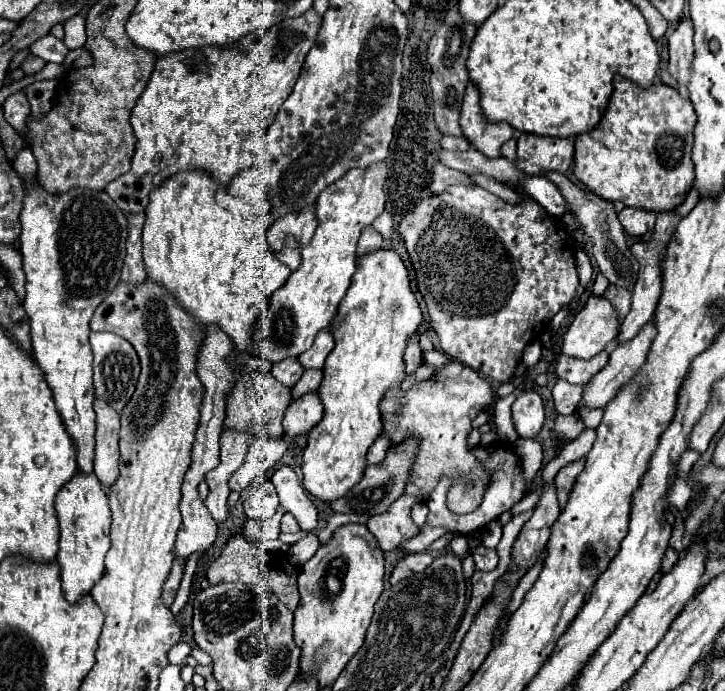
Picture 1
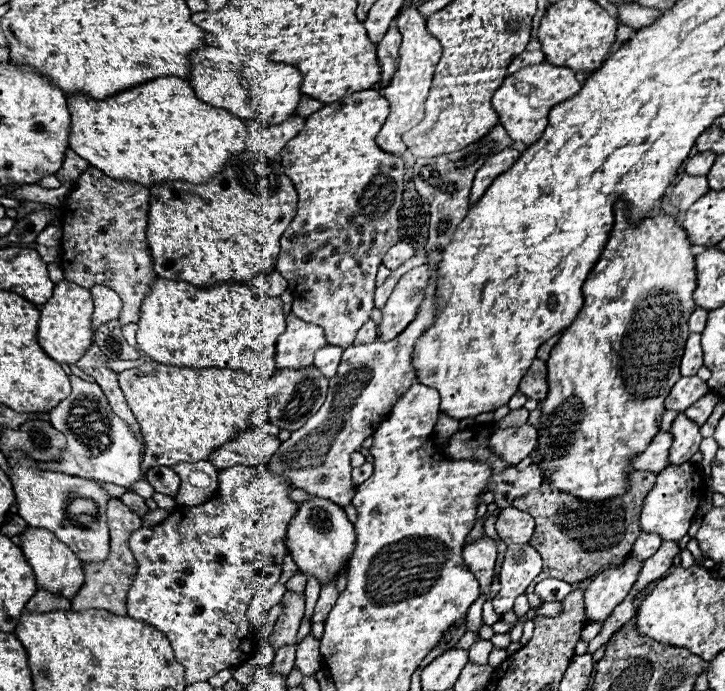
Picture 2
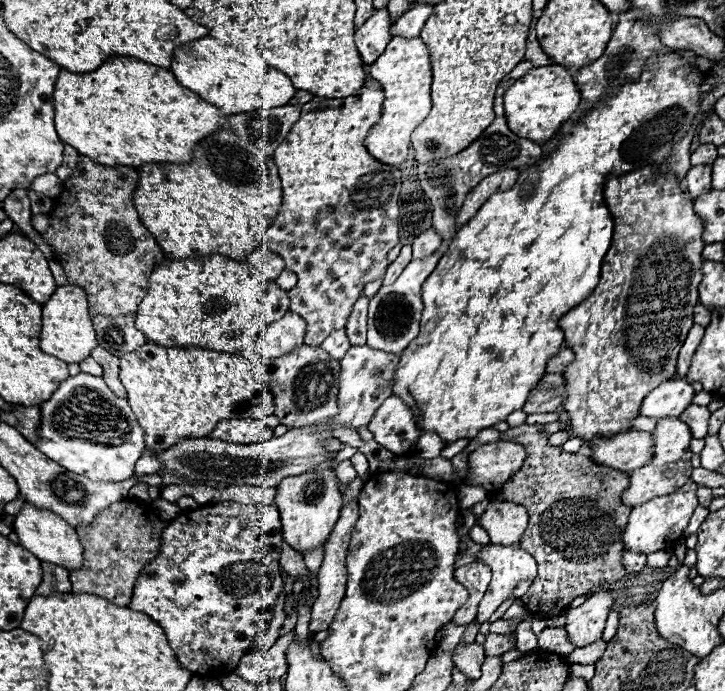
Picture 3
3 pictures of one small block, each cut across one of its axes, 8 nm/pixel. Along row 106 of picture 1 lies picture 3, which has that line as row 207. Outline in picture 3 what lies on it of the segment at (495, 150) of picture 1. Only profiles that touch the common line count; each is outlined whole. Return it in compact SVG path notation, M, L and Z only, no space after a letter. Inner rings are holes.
M502 170L496 174L486 176L464 200L462 210L456 216L456 228L460 228L462 224L466 224L466 220L470 220L478 208L482 208L482 204L494 194L494 192L502 192L506 188L512 188L516 184L518 178L518 170Z

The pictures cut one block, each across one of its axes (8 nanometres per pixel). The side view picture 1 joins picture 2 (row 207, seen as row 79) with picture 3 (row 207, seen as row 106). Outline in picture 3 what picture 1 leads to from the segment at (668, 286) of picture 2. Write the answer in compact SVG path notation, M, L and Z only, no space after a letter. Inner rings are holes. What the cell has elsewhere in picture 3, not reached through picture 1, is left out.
M642 166L630 174L606 178L604 200L614 218L614 236L602 262L600 282L584 302L558 320L566 334L566 346L576 354L564 372L568 394L564 408L572 420L572 436L584 442L596 436L628 432L648 392L676 372L678 352L694 324L692 310L698 304L702 248L706 246L702 242L702 218L694 214L694 198L686 196L668 166Z

